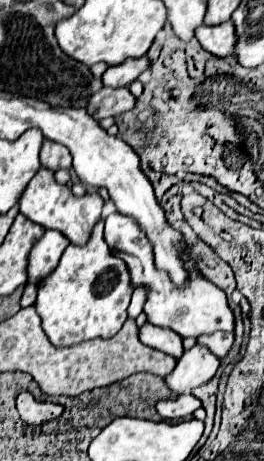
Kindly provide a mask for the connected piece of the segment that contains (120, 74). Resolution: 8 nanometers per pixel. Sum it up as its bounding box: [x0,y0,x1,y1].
[102,56,150,88]

